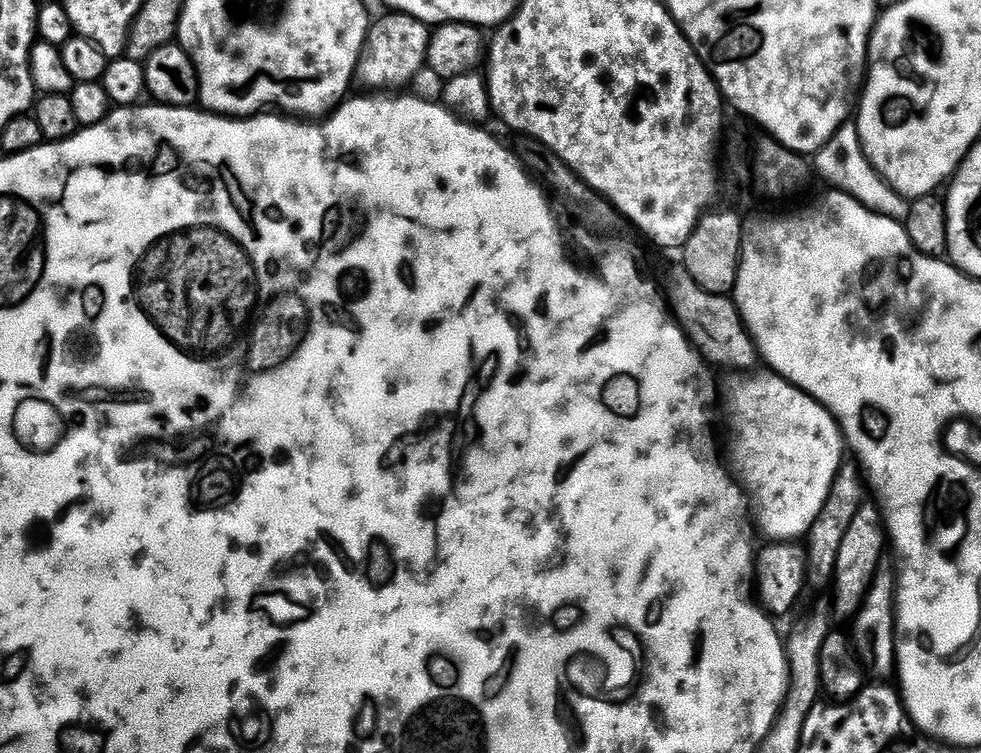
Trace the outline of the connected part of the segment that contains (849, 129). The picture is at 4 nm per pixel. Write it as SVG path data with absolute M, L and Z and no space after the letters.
M849 122L840 127L814 154L814 172L821 176L828 183L828 186L835 186L837 189L849 192L862 206L866 206L871 212L877 212L883 216L893 216L901 222L907 221L908 205L910 201L898 190L894 190L878 174L878 170L866 158L864 147L860 141L860 135L855 123Z

